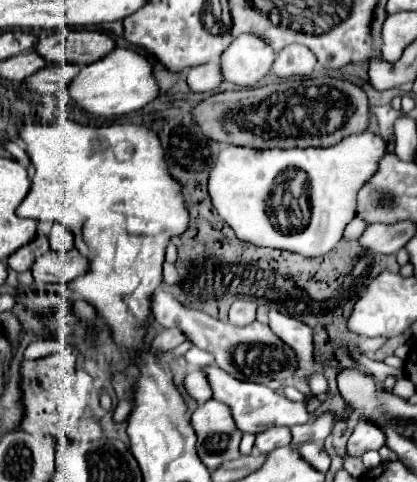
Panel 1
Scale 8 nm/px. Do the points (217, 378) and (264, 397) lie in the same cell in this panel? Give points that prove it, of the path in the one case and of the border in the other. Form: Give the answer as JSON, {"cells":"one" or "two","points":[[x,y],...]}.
{"cells":"one","points":[[244,389],[263,395]]}

